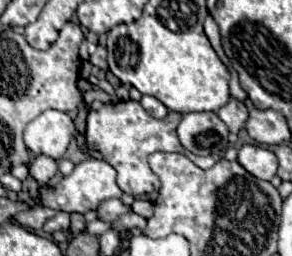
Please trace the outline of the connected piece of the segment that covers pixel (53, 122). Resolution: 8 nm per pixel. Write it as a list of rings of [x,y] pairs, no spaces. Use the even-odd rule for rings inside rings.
[[[45,110],[25,128],[25,146],[33,154],[61,158],[73,138],[73,120],[59,110]]]

